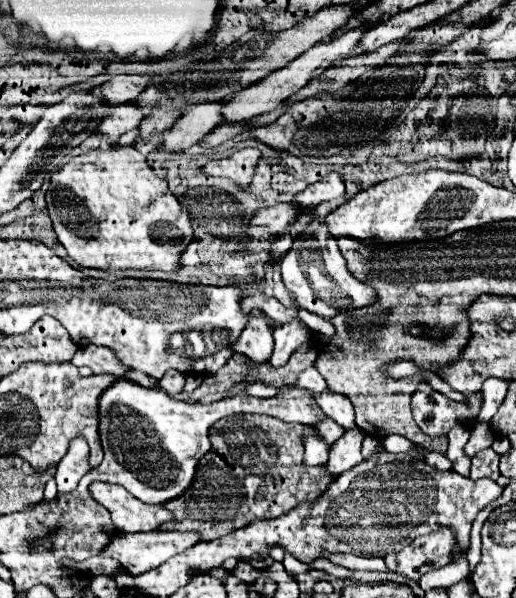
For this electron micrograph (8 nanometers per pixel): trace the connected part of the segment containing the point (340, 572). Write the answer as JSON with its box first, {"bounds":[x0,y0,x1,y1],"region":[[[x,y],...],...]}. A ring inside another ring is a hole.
{"bounds":[318,558,351,579],"region":[[[320,558],[320,564],[318,564],[318,569],[326,571],[326,573],[336,578],[341,578],[341,579],[351,578],[351,572],[349,569],[332,564],[328,560],[322,558]]]}

